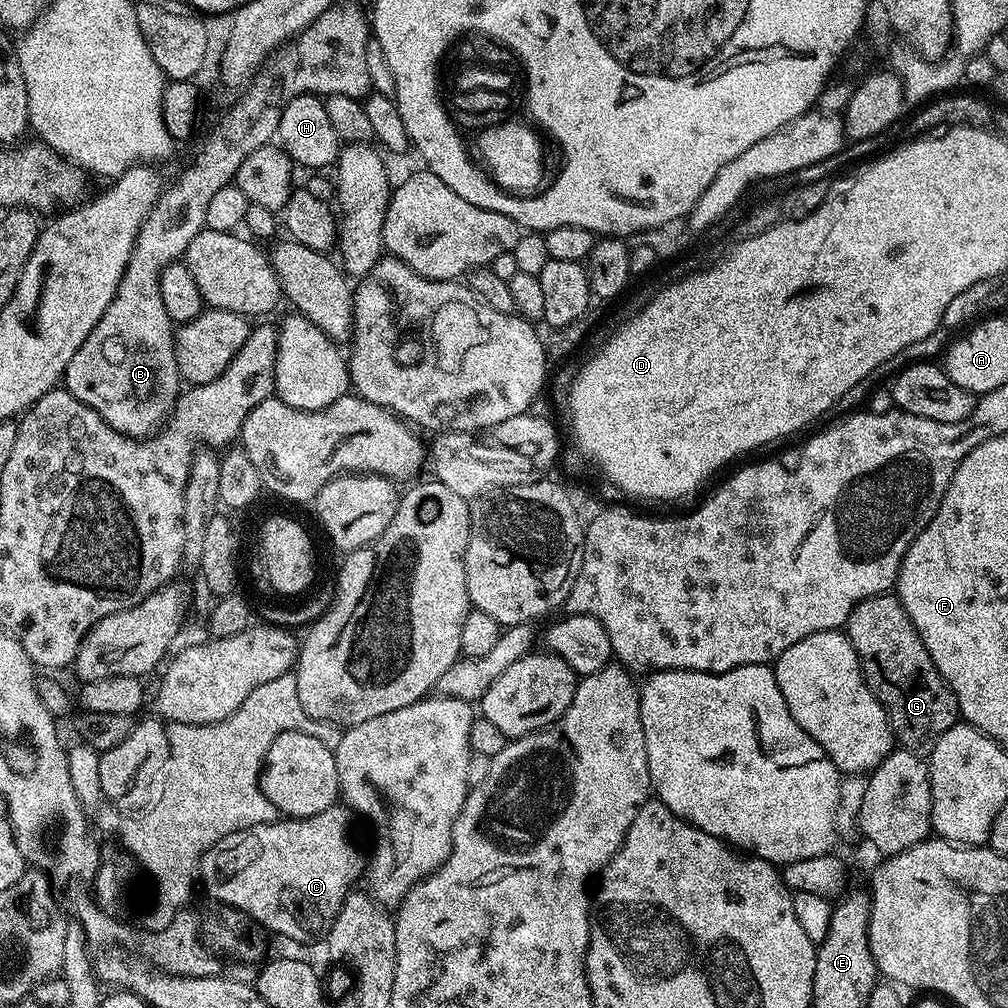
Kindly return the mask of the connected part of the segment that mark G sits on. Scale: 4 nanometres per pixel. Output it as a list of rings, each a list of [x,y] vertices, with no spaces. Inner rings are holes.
[[[881,594],[856,604],[848,615],[846,635],[858,654],[860,668],[864,671],[864,678],[868,681],[870,690],[888,714],[888,723],[892,726],[892,734],[899,747],[917,754],[932,753],[938,738],[942,738],[942,734],[946,734],[946,730],[950,730],[961,719],[960,707],[956,695],[940,677],[940,672],[932,661],[932,653],[926,650],[914,622],[910,622],[899,599],[892,594]]]

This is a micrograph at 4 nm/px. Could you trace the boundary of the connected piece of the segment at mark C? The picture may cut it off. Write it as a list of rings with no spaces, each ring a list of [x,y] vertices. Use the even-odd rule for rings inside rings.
[[[334,806],[330,810],[322,810],[322,814],[314,814],[310,818],[277,818],[270,824],[255,824],[253,828],[244,828],[240,832],[230,834],[226,838],[222,838],[210,850],[206,850],[200,858],[198,865],[199,879],[204,879],[204,888],[209,892],[213,901],[229,904],[232,908],[238,908],[241,912],[252,917],[261,928],[269,933],[277,932],[280,936],[285,936],[288,940],[316,940],[327,937],[330,926],[334,922],[334,918],[338,918],[338,914],[342,910],[344,900],[348,897],[348,893],[353,891],[356,879],[363,877],[366,872],[366,860],[358,849],[352,845],[352,840],[348,837],[348,815],[349,809],[344,806]]]

